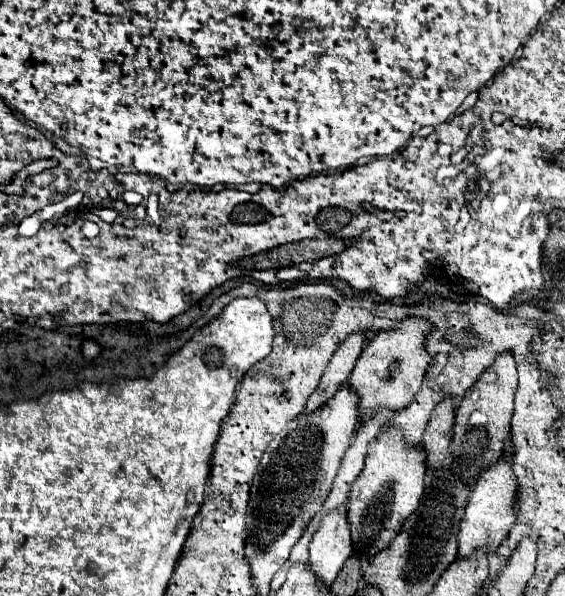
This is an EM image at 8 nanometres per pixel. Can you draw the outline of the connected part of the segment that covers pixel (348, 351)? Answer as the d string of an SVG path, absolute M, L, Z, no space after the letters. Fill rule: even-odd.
M355 334L355 336L347 338L347 340L339 346L339 350L333 354L331 362L327 364L327 370L325 370L323 376L321 376L319 388L309 396L303 414L315 412L317 408L321 408L323 404L327 404L327 402L335 396L335 392L345 384L345 380L349 378L351 370L355 368L355 362L357 362L359 354L363 352L365 340L367 340L365 336Z

